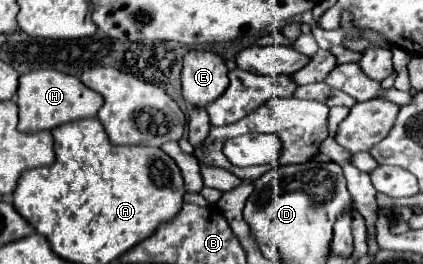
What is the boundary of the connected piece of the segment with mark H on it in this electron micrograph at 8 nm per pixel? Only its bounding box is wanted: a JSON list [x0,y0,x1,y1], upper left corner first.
[18,69,102,133]

